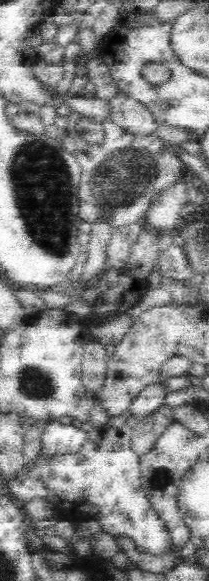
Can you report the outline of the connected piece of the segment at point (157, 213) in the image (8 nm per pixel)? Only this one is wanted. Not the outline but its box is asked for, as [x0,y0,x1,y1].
[144,179,186,233]

